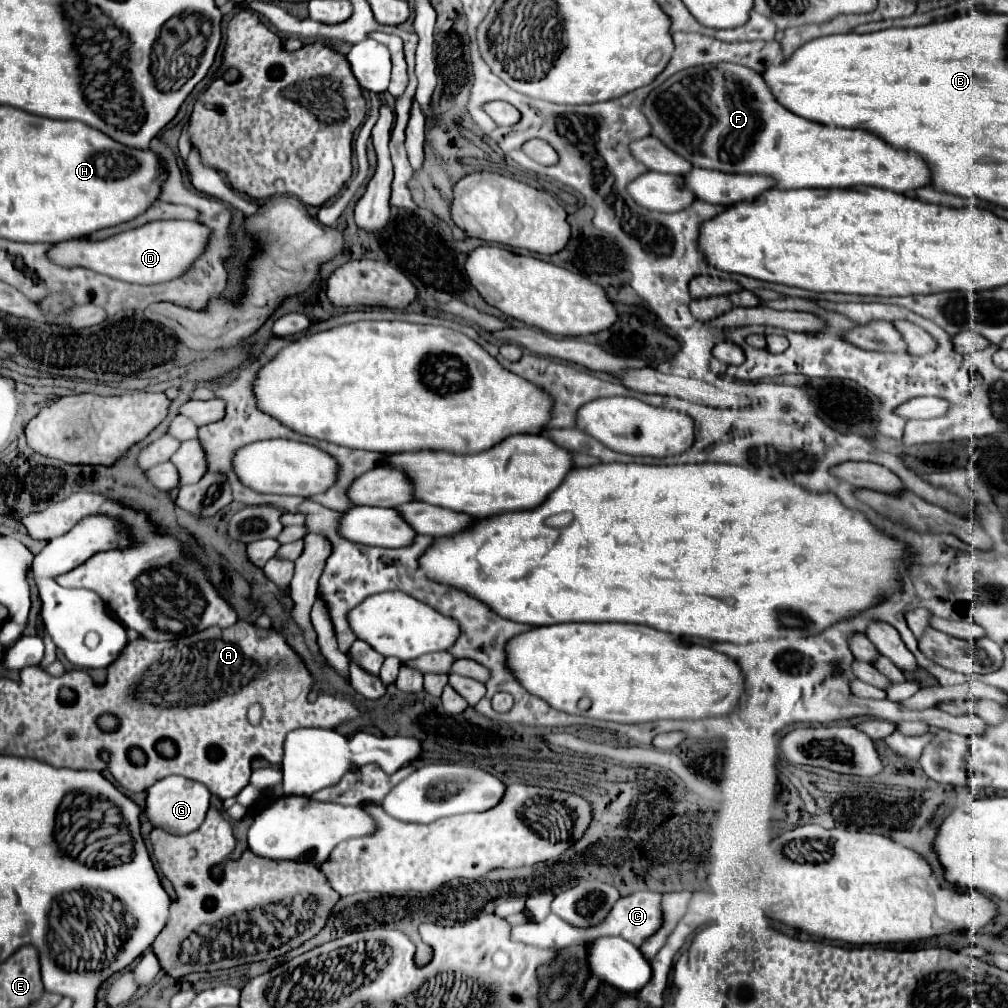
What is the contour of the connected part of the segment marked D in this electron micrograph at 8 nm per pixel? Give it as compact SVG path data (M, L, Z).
M151 221L101 241L93 241L89 237L61 241L49 249L47 257L59 267L83 267L119 281L153 285L183 275L185 269L189 269L189 265L203 253L207 237L209 229L197 221Z

